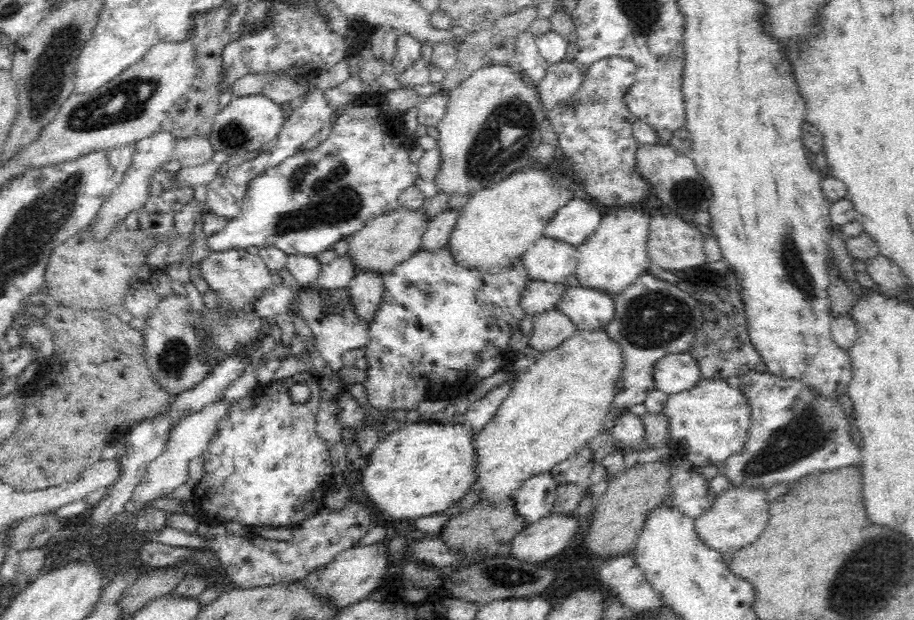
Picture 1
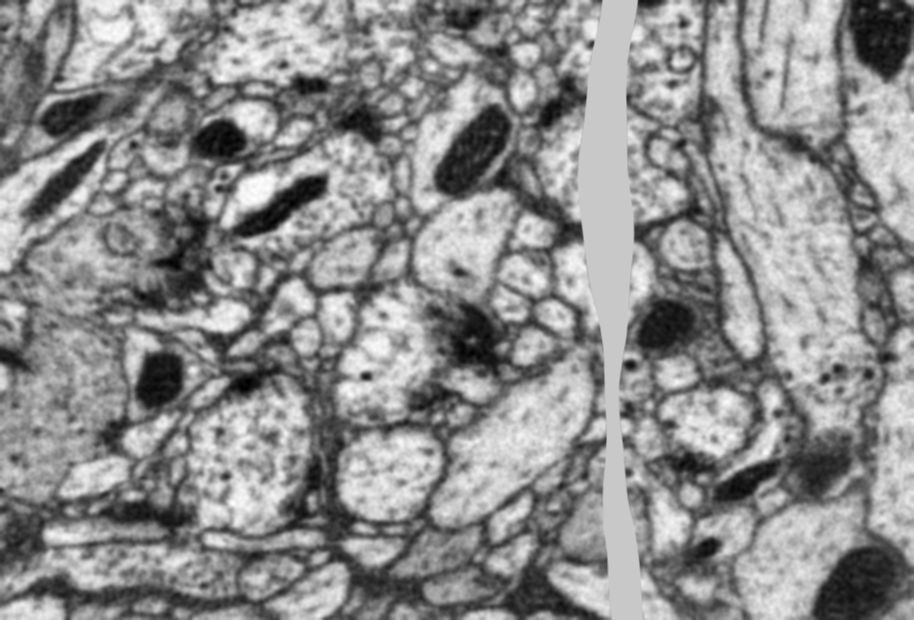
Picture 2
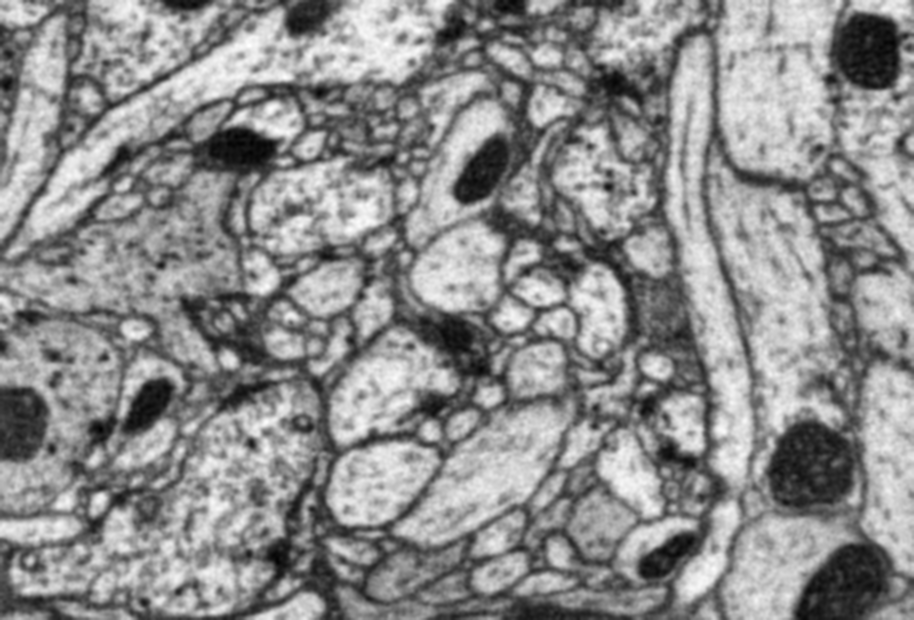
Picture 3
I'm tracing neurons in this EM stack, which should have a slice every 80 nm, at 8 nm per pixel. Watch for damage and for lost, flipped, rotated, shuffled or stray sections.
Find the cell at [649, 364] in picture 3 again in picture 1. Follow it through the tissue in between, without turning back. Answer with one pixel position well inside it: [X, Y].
[676, 373]

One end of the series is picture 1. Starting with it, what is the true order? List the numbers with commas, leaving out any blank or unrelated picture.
1, 2, 3

